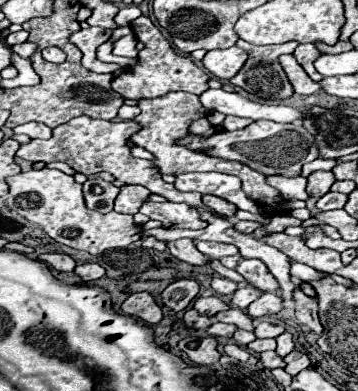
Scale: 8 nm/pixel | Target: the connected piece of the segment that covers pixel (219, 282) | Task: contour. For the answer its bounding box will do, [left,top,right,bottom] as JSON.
[211,277,239,295]

